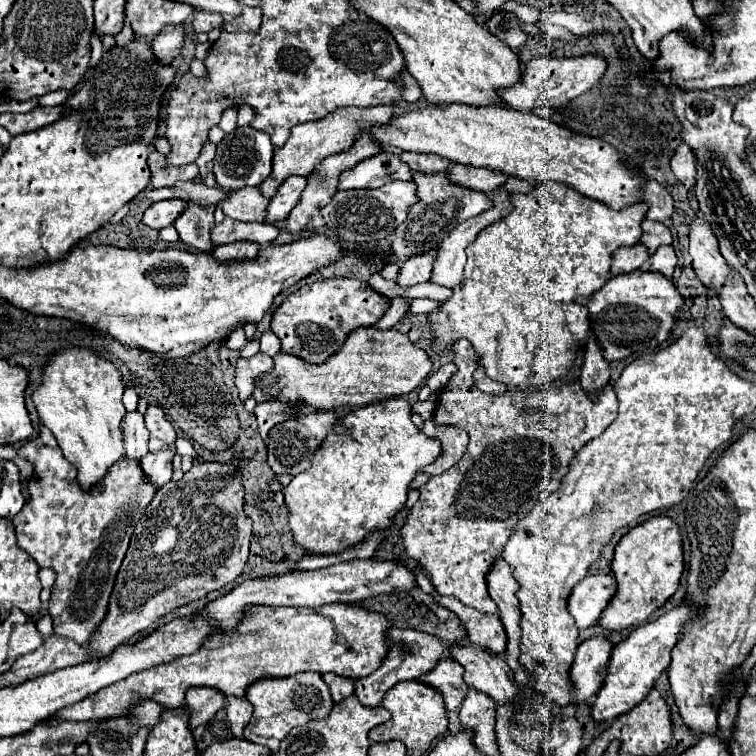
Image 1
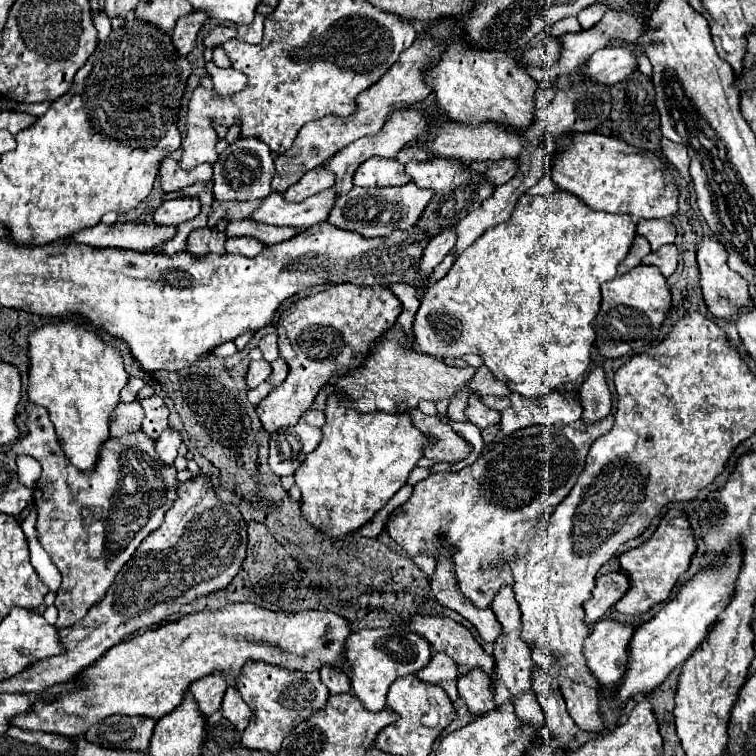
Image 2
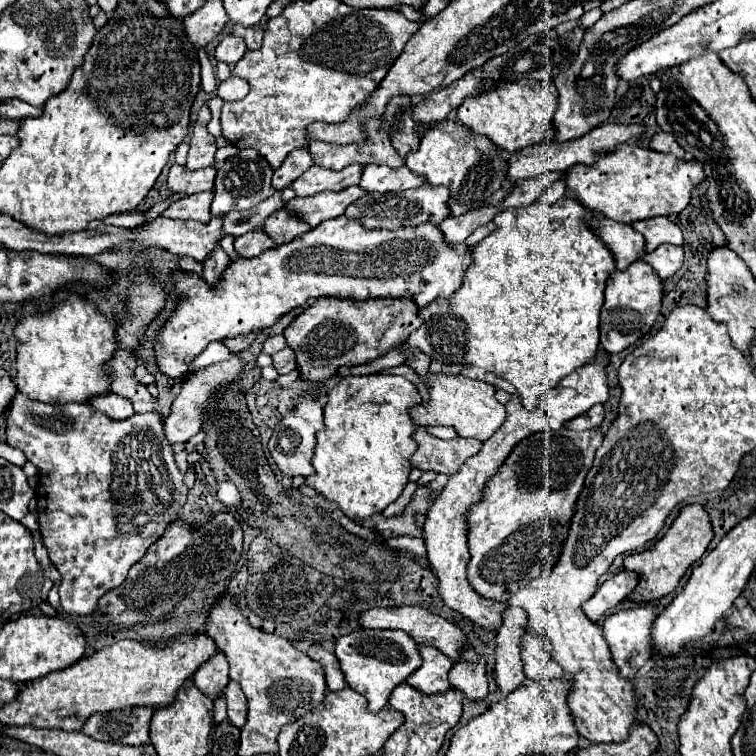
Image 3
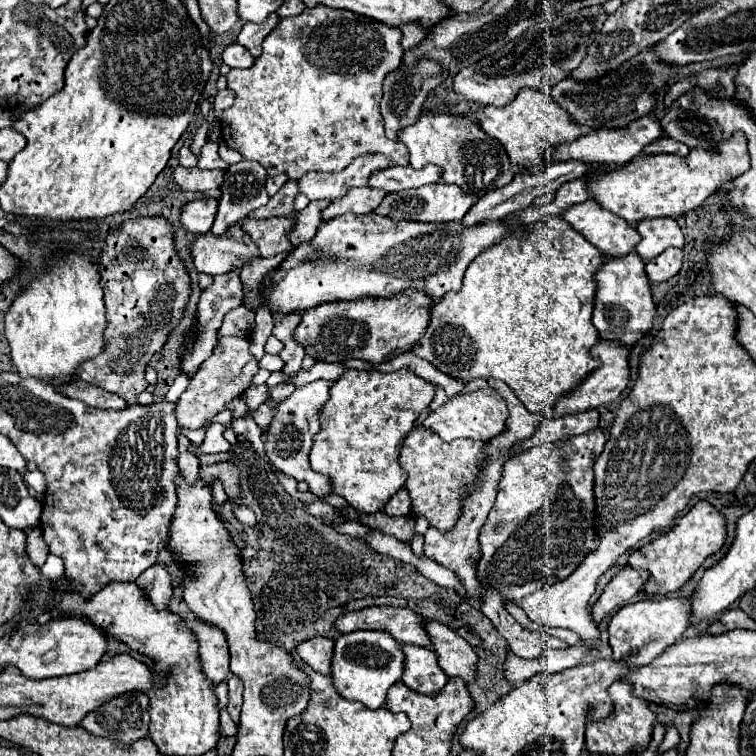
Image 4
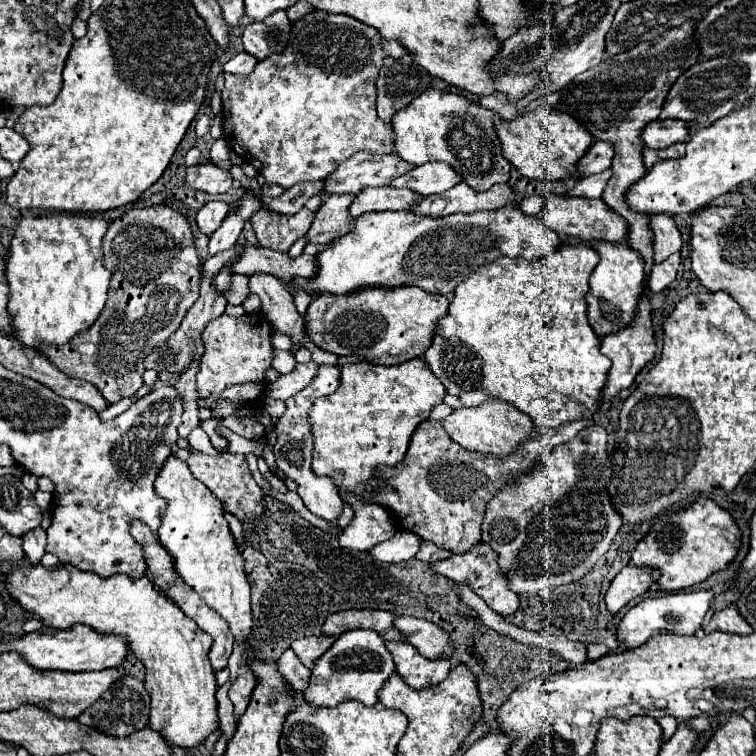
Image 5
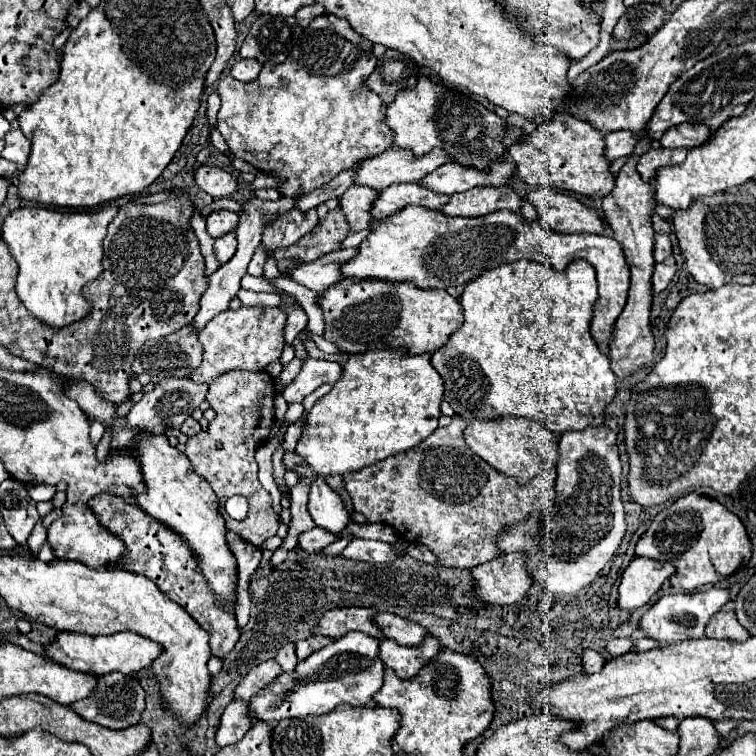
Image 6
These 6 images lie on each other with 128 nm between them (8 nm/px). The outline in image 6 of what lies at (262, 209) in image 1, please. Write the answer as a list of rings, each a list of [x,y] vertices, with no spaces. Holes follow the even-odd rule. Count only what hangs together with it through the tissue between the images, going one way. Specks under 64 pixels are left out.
[[[392,184],[384,190],[378,192],[378,198],[374,200],[374,206],[372,206],[372,216],[390,216],[392,212],[404,208],[404,206],[410,206],[410,204],[418,204],[418,206],[424,206],[424,208],[438,208],[442,204],[448,202],[448,196],[442,196],[442,194],[436,194],[436,192],[430,192],[418,184]]]

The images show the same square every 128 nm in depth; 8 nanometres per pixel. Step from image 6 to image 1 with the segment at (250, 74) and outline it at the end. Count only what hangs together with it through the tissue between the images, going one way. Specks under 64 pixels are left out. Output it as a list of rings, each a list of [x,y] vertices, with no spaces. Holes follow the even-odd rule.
[[[194,10],[194,20],[192,20],[194,32],[210,32],[212,28],[220,28],[220,24],[222,24],[222,16],[216,16],[214,12]]]

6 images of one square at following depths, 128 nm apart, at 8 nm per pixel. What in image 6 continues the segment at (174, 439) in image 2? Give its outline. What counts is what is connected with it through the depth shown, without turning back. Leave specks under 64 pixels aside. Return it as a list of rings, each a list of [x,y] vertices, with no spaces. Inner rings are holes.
[[[242,306],[240,310],[224,310],[220,316],[214,316],[198,334],[198,340],[204,348],[204,360],[190,374],[198,384],[208,384],[232,370],[264,370],[270,362],[278,360],[284,348],[282,330],[286,324],[286,314],[280,308],[268,306]]]

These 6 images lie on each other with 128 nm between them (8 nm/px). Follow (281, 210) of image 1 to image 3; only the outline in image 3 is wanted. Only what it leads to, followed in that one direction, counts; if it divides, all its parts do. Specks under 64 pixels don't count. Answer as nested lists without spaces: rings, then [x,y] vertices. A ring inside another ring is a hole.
[[[314,164],[298,180],[292,182],[292,190],[296,192],[296,196],[314,196],[316,192],[322,192],[322,190],[338,192],[352,184],[358,184],[360,172],[362,172],[360,164],[346,166],[340,172],[332,172],[332,170],[326,170],[326,168],[320,168]]]

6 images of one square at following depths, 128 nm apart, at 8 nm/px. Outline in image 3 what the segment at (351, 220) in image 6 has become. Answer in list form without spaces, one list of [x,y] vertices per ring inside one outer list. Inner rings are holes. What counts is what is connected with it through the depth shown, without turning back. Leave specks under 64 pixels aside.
[[[280,210],[272,216],[268,216],[268,220],[264,220],[264,224],[260,224],[260,228],[276,242],[276,244],[286,244],[290,240],[294,240],[296,236],[304,234],[310,230],[308,224],[304,224],[298,218],[292,218],[286,210]]]

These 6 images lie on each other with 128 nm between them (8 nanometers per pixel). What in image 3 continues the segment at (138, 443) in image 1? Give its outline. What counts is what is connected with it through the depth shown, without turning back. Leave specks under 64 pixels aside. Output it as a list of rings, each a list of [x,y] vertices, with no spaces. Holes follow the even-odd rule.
[[[106,394],[106,396],[96,396],[92,400],[92,406],[112,420],[124,420],[126,416],[134,416],[132,402],[128,398],[122,398],[118,394]]]

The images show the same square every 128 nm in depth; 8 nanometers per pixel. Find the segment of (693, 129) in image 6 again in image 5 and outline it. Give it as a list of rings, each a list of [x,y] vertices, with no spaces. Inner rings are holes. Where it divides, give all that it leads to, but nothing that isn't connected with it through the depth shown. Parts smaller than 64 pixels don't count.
[[[668,118],[668,120],[652,120],[642,132],[642,140],[646,148],[668,148],[674,142],[684,142],[688,138],[688,122]]]

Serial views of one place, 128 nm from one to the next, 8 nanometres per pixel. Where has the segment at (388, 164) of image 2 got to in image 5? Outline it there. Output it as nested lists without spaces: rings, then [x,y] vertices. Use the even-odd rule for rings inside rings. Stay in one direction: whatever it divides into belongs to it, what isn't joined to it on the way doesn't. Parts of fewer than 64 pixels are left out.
[[[428,162],[392,180],[392,188],[408,188],[412,192],[420,192],[422,196],[430,196],[430,194],[446,192],[458,182],[460,182],[460,176],[456,176],[456,172],[448,164]]]

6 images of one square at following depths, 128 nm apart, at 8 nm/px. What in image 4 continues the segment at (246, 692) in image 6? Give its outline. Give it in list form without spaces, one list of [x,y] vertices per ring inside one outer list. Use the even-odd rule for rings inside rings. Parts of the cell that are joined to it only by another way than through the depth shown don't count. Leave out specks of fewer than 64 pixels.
[[[232,676],[228,680],[230,686],[230,702],[228,702],[228,714],[232,716],[234,724],[240,724],[240,708],[242,708],[242,680],[238,676]]]

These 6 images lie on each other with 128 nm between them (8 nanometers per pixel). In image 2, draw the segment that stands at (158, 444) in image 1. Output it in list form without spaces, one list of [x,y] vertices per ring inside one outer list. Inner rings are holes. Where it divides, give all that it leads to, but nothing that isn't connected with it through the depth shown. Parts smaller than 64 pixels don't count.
[[[150,396],[150,398],[142,400],[140,404],[142,404],[145,414],[142,428],[148,438],[156,440],[160,436],[160,432],[164,432],[168,428],[168,408],[160,396]]]

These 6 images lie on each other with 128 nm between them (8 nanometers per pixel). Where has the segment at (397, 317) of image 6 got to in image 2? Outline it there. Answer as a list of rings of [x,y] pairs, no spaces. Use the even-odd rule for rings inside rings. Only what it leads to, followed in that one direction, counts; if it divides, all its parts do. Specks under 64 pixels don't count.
[[[348,282],[346,284],[332,284],[324,292],[310,294],[306,298],[292,302],[290,308],[286,308],[280,314],[280,320],[276,324],[280,358],[286,360],[286,364],[290,366],[290,372],[288,372],[288,378],[280,386],[276,386],[256,406],[256,412],[258,412],[258,418],[264,426],[264,430],[268,434],[272,434],[282,426],[294,426],[300,420],[300,416],[310,410],[316,394],[322,390],[322,386],[332,376],[336,376],[340,372],[344,374],[344,372],[356,368],[364,360],[370,344],[396,322],[396,316],[400,314],[400,310],[402,310],[400,300],[386,286],[356,286],[356,284],[348,284]]]

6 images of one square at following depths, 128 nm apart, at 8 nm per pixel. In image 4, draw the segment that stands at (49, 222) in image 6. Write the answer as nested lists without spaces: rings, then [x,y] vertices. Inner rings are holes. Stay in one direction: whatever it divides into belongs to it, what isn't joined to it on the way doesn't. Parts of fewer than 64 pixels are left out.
[[[74,256],[56,262],[52,270],[32,284],[28,284],[22,294],[12,302],[6,314],[6,340],[10,344],[12,362],[18,368],[20,378],[36,378],[40,382],[60,386],[76,380],[76,372],[82,362],[92,360],[104,350],[104,328],[106,328],[106,304],[100,286],[100,274],[90,258]]]

